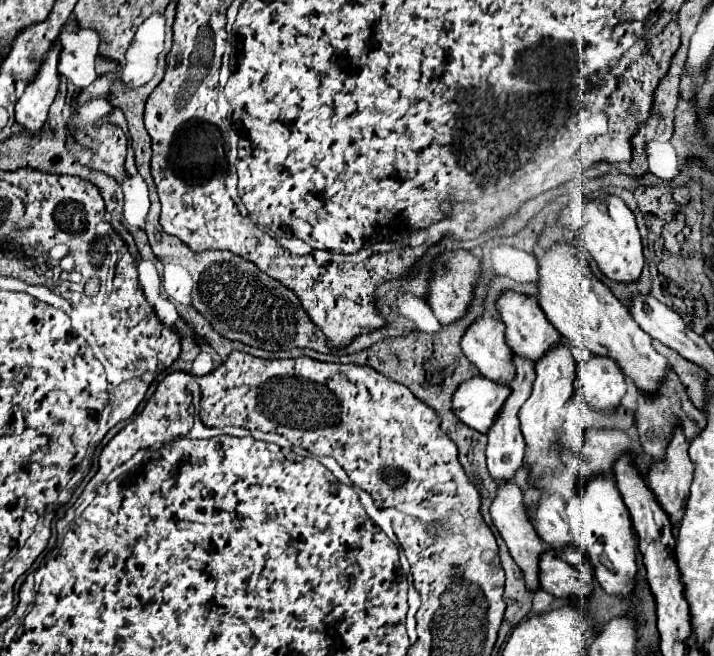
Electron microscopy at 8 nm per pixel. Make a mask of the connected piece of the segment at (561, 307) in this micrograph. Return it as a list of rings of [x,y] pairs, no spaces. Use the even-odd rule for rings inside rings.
[[[554,244],[542,258],[538,258],[538,272],[538,304],[570,346],[582,346],[594,356],[608,356],[616,360],[620,370],[634,382],[636,388],[644,388],[644,392],[652,392],[660,380],[666,380],[670,370],[668,360],[652,348],[652,338],[632,320],[628,308],[622,306],[592,274],[588,262],[580,258],[572,244]]]

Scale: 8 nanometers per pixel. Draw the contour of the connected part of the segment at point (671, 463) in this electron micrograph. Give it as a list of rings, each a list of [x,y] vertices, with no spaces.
[[[676,428],[674,438],[666,448],[664,460],[654,462],[648,472],[648,486],[652,486],[660,506],[664,506],[668,516],[672,516],[672,532],[678,532],[680,520],[684,516],[692,474],[694,464],[688,458],[688,442],[682,430]]]

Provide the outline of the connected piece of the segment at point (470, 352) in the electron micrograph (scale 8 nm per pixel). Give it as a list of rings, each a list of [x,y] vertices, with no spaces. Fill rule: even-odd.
[[[478,318],[462,338],[462,350],[468,360],[488,380],[508,386],[516,368],[512,368],[512,350],[504,338],[504,324],[494,318]]]

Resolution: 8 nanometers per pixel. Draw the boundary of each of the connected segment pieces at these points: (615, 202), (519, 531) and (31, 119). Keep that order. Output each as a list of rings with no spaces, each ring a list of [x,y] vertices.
[[[608,196],[608,202],[610,206],[604,202],[586,202],[582,240],[606,278],[618,284],[632,284],[640,278],[646,260],[642,252],[642,238],[636,228],[634,214],[626,208],[626,204],[618,196]]]
[[[506,482],[498,488],[498,496],[496,500],[492,502],[492,508],[490,508],[490,514],[492,514],[492,520],[494,520],[494,526],[498,528],[500,536],[504,538],[506,542],[506,548],[510,552],[510,556],[514,558],[514,562],[520,566],[520,570],[524,572],[524,582],[526,582],[526,588],[530,592],[536,592],[540,588],[540,582],[538,582],[538,574],[540,574],[540,568],[538,568],[538,562],[540,562],[540,556],[544,554],[546,546],[542,544],[540,536],[536,534],[534,526],[530,524],[530,520],[526,518],[524,514],[524,504],[522,504],[522,490],[512,484],[512,482]]]
[[[56,42],[42,64],[38,78],[26,86],[22,98],[16,102],[16,124],[32,136],[42,130],[58,92],[58,52],[60,44]]]

